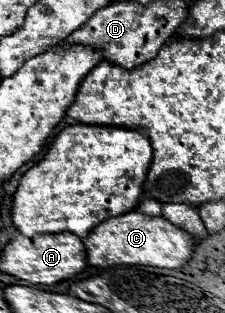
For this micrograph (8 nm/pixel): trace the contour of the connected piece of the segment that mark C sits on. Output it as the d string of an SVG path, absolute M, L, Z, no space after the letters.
M136 210L104 220L84 240L86 262L96 268L108 266L158 266L158 268L180 268L194 248L194 240L180 228L172 226L166 218L144 216Z

